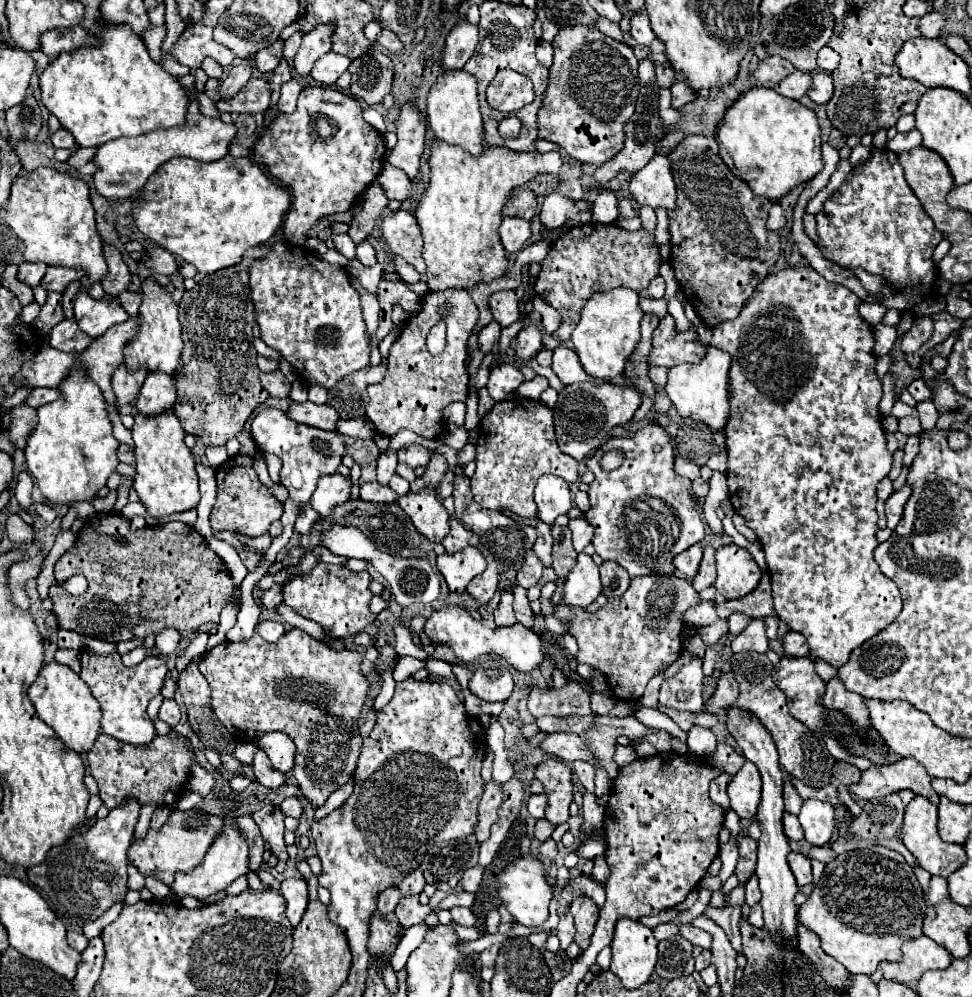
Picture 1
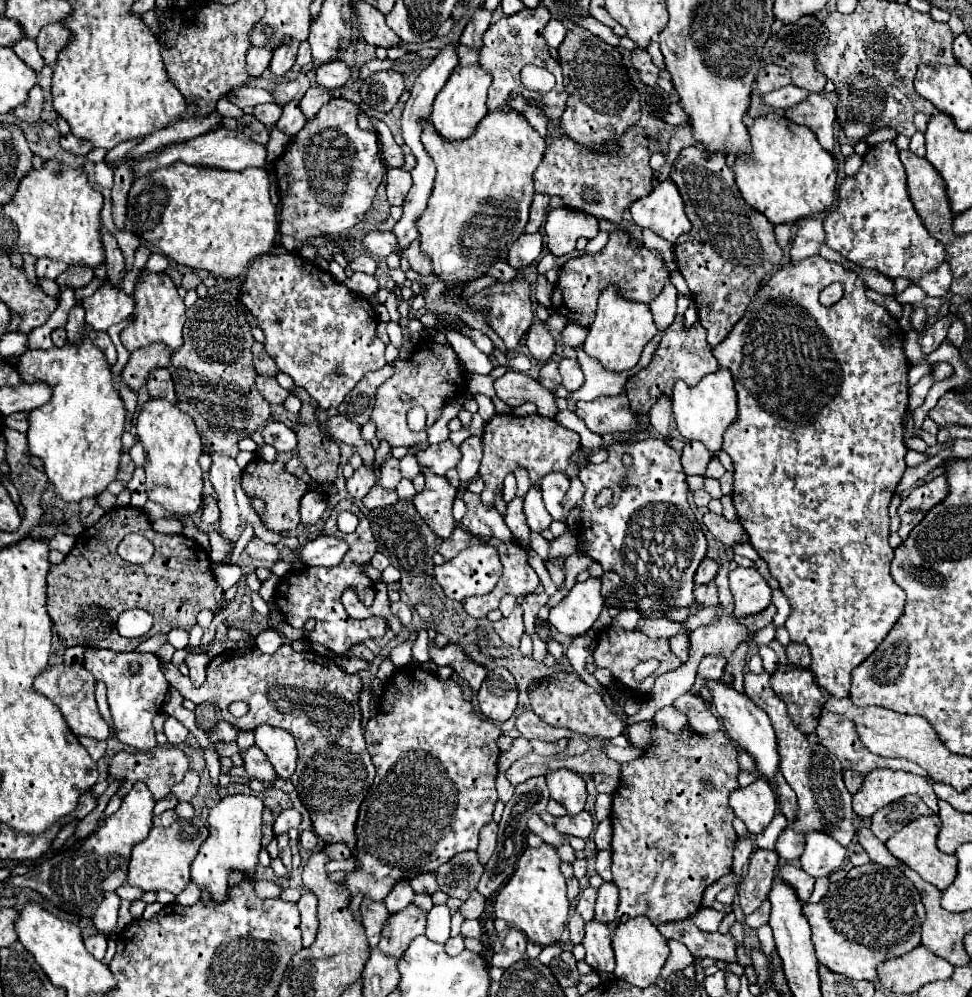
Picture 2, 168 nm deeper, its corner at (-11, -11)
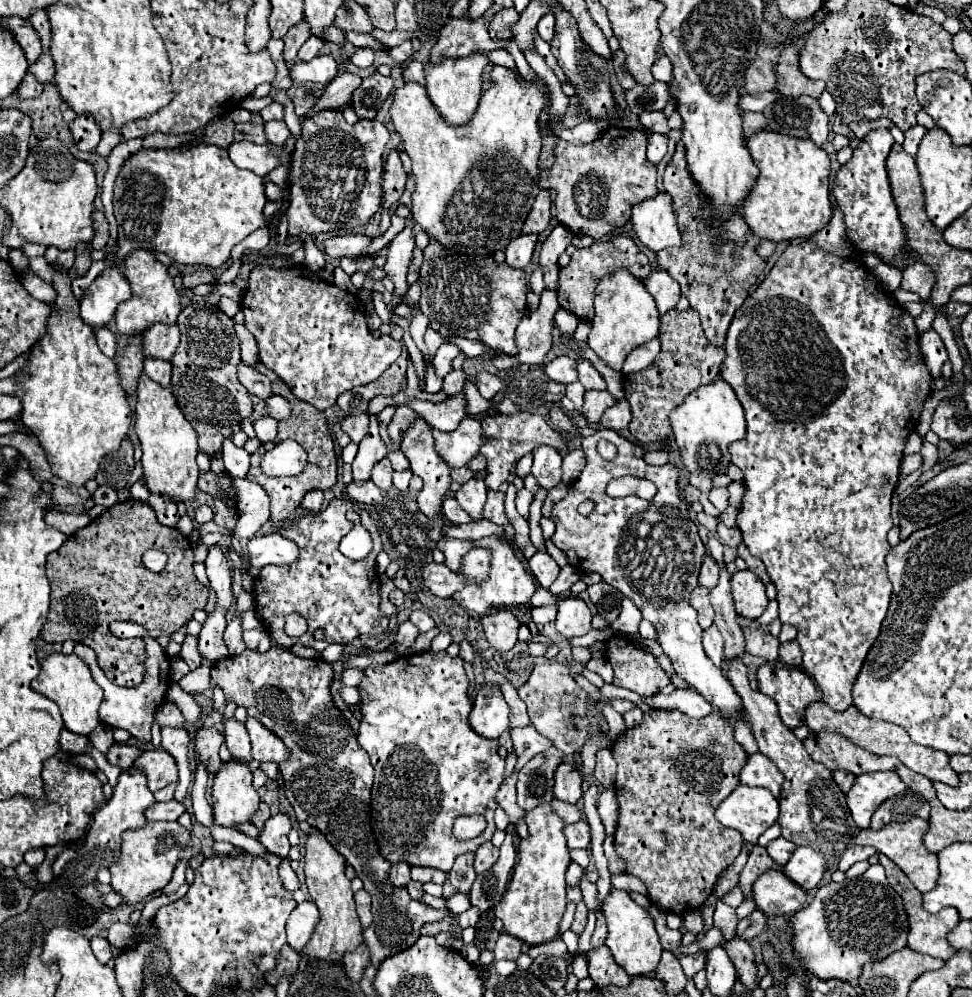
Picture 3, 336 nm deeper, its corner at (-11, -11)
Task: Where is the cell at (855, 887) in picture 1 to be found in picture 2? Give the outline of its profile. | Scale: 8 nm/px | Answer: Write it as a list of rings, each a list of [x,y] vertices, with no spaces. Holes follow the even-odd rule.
[[[867,863],[863,867],[853,867],[845,879],[831,883],[827,895],[819,903],[807,903],[803,907],[803,915],[811,925],[811,941],[821,965],[835,973],[847,975],[849,979],[877,981],[879,963],[891,957],[899,957],[919,945],[925,909],[917,889],[909,883],[909,879],[903,879],[899,871],[879,867],[877,863]]]

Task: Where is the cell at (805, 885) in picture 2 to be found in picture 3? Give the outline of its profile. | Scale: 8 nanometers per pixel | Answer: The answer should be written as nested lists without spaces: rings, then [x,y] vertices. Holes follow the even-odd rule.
[[[767,871],[761,875],[753,885],[753,897],[757,909],[765,915],[793,915],[799,911],[807,901],[807,891],[795,887],[783,871]]]

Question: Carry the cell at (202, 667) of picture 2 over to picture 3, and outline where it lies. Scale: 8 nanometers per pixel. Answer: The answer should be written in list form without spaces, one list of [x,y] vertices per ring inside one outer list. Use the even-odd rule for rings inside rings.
[[[193,635],[185,637],[183,647],[181,647],[181,657],[189,665],[189,669],[197,669],[201,665],[201,655],[197,649],[197,637],[193,637]]]

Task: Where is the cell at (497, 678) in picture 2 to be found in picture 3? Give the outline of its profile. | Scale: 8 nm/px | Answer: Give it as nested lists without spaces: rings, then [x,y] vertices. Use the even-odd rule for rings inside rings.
[[[485,683],[477,693],[469,715],[471,727],[483,737],[499,737],[509,729],[509,705],[503,699],[499,683]]]

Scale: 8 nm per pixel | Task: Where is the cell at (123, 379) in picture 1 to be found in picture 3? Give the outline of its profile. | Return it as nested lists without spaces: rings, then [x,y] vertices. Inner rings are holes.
[[[153,325],[149,331],[143,333],[141,337],[141,351],[145,357],[155,357],[155,359],[171,359],[175,349],[179,347],[179,329],[167,327],[167,325]]]

